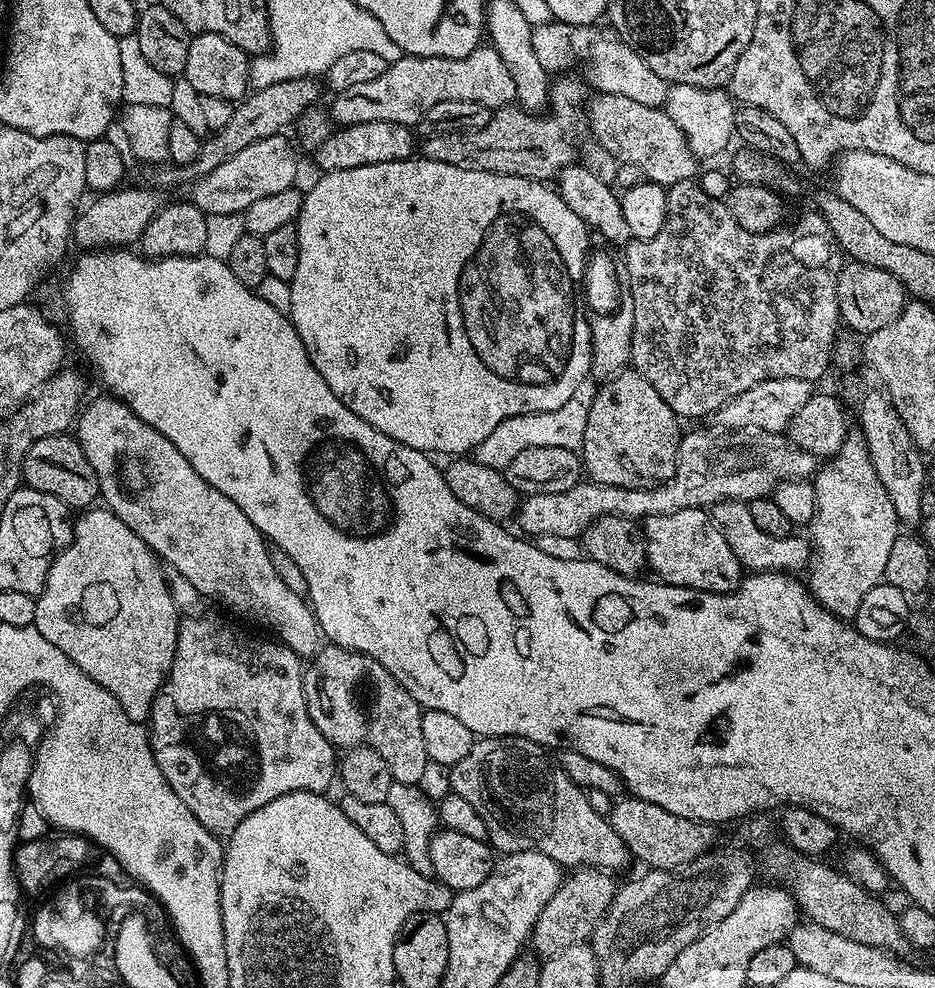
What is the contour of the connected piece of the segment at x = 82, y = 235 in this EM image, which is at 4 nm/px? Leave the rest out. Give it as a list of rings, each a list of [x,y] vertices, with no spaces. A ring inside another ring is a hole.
[[[120,186],[115,191],[105,192],[95,197],[96,201],[88,209],[75,217],[71,227],[71,239],[81,244],[84,250],[108,250],[113,246],[132,246],[150,226],[156,213],[162,207],[157,193],[147,186],[126,188]]]

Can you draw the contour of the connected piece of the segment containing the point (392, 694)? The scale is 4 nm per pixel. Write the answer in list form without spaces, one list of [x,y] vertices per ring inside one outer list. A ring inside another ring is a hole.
[[[321,647],[307,661],[304,673],[306,706],[314,726],[337,749],[372,748],[382,754],[386,766],[390,766],[393,781],[398,784],[419,785],[422,774],[430,763],[426,754],[426,742],[422,739],[422,709],[420,703],[374,658],[350,648]]]

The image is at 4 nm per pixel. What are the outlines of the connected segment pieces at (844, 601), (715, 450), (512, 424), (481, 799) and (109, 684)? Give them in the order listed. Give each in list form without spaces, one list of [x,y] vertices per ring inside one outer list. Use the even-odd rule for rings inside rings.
[[[860,430],[849,431],[844,445],[825,464],[828,465],[825,468],[823,465],[814,476],[816,513],[810,525],[810,544],[814,549],[814,559],[810,564],[810,591],[827,612],[833,612],[841,620],[848,622],[855,617],[858,606],[862,606],[862,598],[866,598],[866,594],[870,594],[874,586],[882,583],[886,562],[890,559],[890,546],[894,546],[894,538],[902,535],[902,523],[889,495],[880,488],[872,475],[867,462],[867,443]]]
[[[696,428],[681,435],[676,474],[655,488],[619,488],[581,482],[570,490],[524,496],[519,501],[514,523],[528,538],[542,534],[580,538],[594,520],[604,515],[624,516],[640,522],[649,516],[670,514],[674,510],[707,509],[721,500],[747,502],[769,495],[782,480],[807,480],[817,471],[817,457],[792,443],[787,435],[759,430],[712,428]]]
[[[573,398],[558,406],[558,410],[531,412],[506,418],[498,422],[498,426],[494,426],[494,430],[490,430],[486,438],[482,438],[482,442],[474,450],[474,459],[482,466],[503,470],[508,467],[511,459],[517,454],[522,454],[522,450],[530,450],[530,446],[562,446],[573,450],[579,449],[584,443],[587,417],[588,404],[580,401],[580,398]]]
[[[485,736],[477,739],[470,754],[466,754],[462,762],[451,765],[448,773],[451,791],[462,794],[462,798],[478,810],[482,822],[486,822],[487,841],[497,853],[538,852],[546,854],[564,868],[592,867],[618,872],[631,861],[627,846],[614,833],[607,817],[590,806],[585,789],[578,787],[565,775],[559,763],[547,755],[551,756],[541,745],[521,736]]]
[[[93,506],[75,517],[72,541],[53,560],[44,588],[36,597],[34,627],[46,642],[58,646],[82,674],[110,690],[129,718],[144,722],[151,717],[154,698],[172,671],[180,620],[161,561],[111,508]]]

